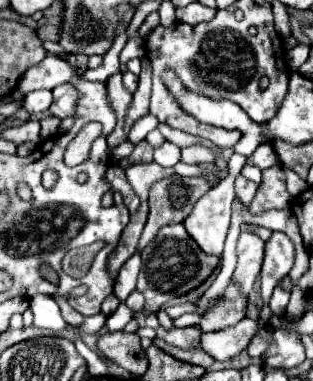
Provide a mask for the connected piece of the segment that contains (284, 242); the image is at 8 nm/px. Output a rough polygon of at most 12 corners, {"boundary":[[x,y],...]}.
{"boundary":[[285,233],[265,243],[259,319],[270,326],[268,303],[275,285],[289,275],[295,245]]}

